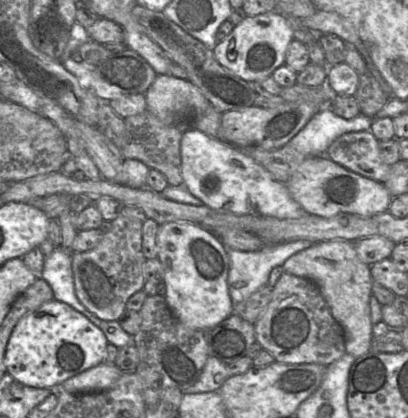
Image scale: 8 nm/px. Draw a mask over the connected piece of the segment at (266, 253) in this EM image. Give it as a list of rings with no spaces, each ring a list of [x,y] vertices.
[[[299,240],[265,245],[253,252],[226,247],[229,257],[227,285],[232,304],[240,303],[267,286],[273,268],[283,266],[288,258],[314,244],[308,240]]]

